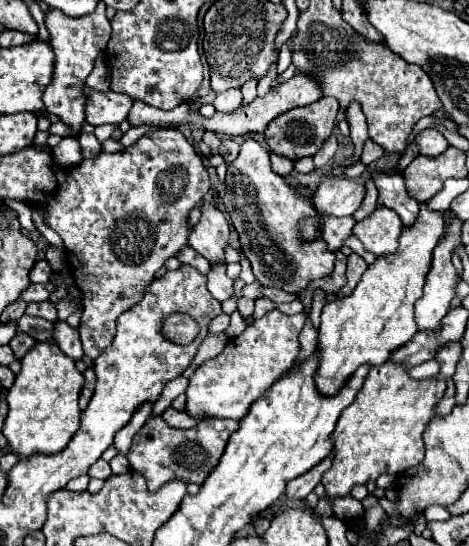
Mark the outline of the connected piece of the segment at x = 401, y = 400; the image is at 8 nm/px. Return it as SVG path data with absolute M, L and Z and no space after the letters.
M402 364L372 366L354 402L340 414L334 438L334 460L322 476L328 496L346 496L354 484L366 484L380 474L400 474L424 458L422 434L444 396L446 380L438 374L416 380Z

